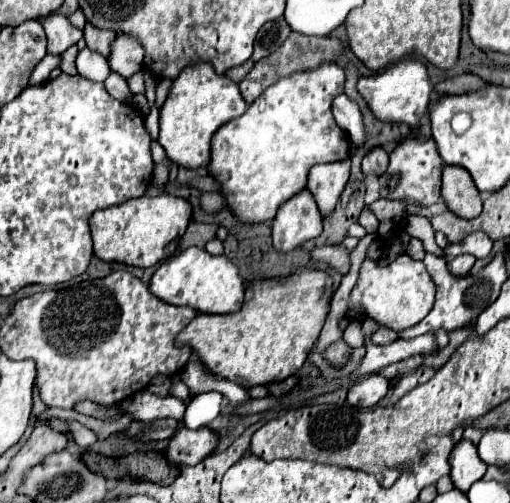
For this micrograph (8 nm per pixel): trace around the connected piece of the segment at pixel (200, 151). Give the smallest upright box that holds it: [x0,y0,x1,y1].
[158,63,246,169]

